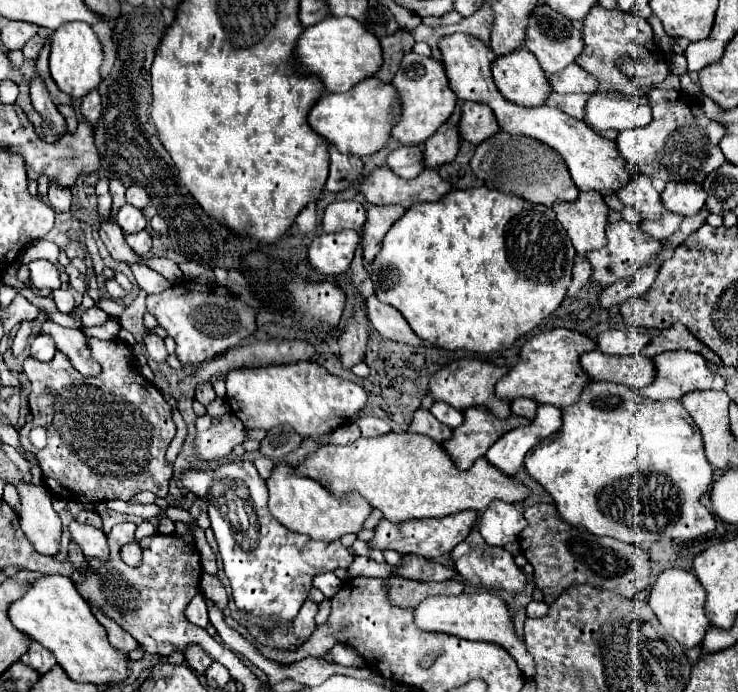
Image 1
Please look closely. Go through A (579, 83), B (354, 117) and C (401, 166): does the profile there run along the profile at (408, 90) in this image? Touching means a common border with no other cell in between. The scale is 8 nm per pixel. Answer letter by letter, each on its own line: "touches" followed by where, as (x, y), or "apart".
A: apart
B: touches (399, 108)
C: touches (407, 144)

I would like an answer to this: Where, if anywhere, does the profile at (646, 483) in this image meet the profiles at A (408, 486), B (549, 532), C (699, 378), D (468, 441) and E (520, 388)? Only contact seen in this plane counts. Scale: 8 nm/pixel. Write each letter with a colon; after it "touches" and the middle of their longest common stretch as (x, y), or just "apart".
A: touches (497, 467)
B: touches (593, 533)
C: touches (658, 400)
D: touches (504, 434)
E: touches (569, 405)

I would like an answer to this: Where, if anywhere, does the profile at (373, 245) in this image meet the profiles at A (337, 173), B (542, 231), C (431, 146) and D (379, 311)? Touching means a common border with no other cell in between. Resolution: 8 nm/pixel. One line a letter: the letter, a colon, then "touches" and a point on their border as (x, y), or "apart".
A: apart
B: touches (386, 234)
C: apart
D: apart

